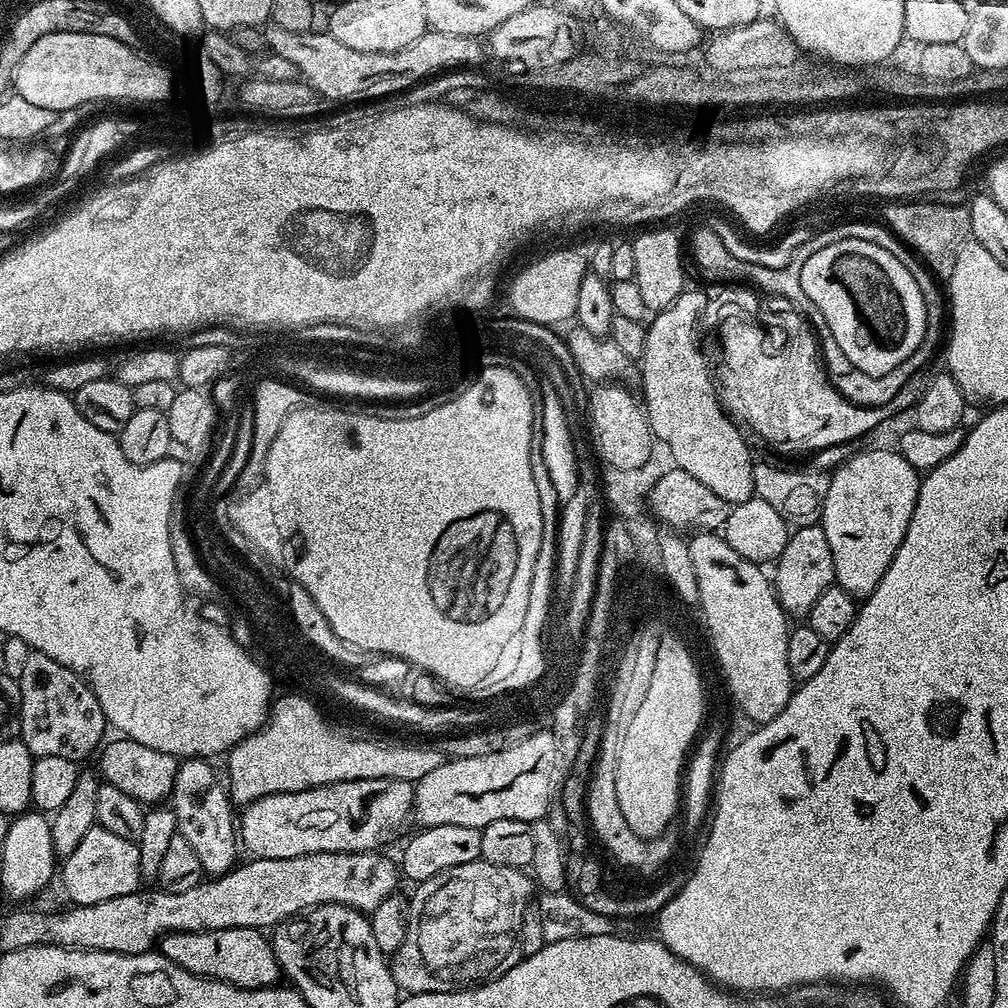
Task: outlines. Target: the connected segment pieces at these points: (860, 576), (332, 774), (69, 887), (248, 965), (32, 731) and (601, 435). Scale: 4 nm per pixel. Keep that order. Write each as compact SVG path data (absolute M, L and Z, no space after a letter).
M891 450L857 451L828 481L822 527L834 562L835 583L857 598L867 598L882 582L882 574L906 538L920 493L921 473L899 451Z
M284 696L280 701L279 700L280 697L271 705L270 715L267 717L264 725L262 725L258 731L251 732L242 742L235 744L232 747L231 752L227 753L228 780L226 776L226 788L230 793L230 799L233 805L247 806L254 803L258 798L269 796L270 794L278 794L279 792L297 792L298 790L317 788L318 786L337 784L338 782L354 782L355 780L369 780L370 778L398 778L399 780L411 780L415 782L422 778L426 778L426 774L430 774L430 770L434 770L442 762L442 752L439 747L423 748L420 744L387 744L384 740L359 740L356 736L343 736L334 725L328 724L327 718L316 709L314 701L307 700L304 696Z
M95 826L86 832L86 836L82 838L79 845L75 847L74 852L62 860L62 872L64 868L64 892L69 896L73 905L81 904L97 904L98 902L106 902L110 898L122 898L122 894L130 894L137 891L141 887L142 877L140 874L140 846L135 840L127 840L126 838L118 838L118 834L110 834L110 830Z
M227 928L205 932L171 932L161 938L158 951L182 970L239 988L270 988L281 979L271 939L259 928Z
M29 651L18 671L20 682L19 739L32 751L33 757L70 758L83 762L95 753L105 739L106 721L102 706L88 683L74 670L46 658L46 654Z
M605 382L593 387L586 407L586 420L590 425L595 455L600 455L604 464L623 470L638 470L650 455L654 437L641 401L637 397L635 400L624 388L627 387L620 382Z

